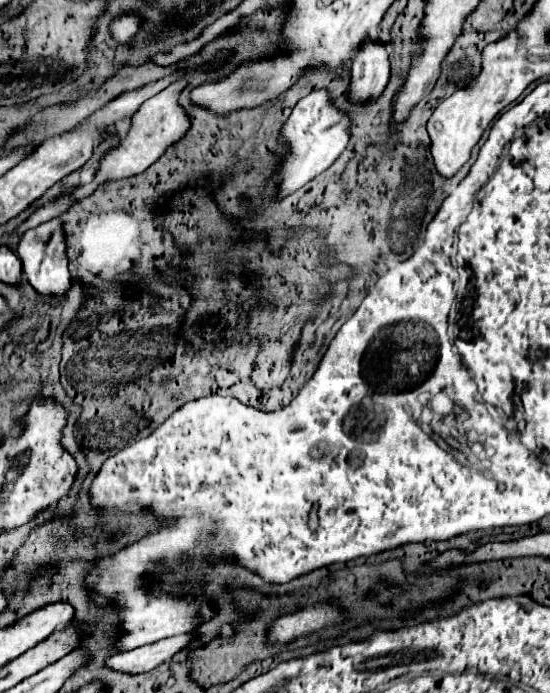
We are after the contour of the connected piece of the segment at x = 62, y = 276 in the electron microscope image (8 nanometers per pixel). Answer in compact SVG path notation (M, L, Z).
M52 218L40 226L36 226L34 230L26 230L20 238L18 244L18 256L22 260L22 268L24 274L28 278L28 282L36 288L36 292L44 294L44 296L62 296L64 292L68 292L68 284L70 284L70 272L68 272L68 256L66 256L66 246L68 236L64 230L64 224L60 218Z

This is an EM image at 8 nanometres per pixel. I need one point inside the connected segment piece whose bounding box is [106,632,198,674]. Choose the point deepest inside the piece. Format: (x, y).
(142, 659)

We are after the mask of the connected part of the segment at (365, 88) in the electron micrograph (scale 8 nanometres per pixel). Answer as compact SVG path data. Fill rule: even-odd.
M382 40L362 42L352 58L352 84L350 98L352 100L368 100L376 98L388 84L390 64L388 52Z

